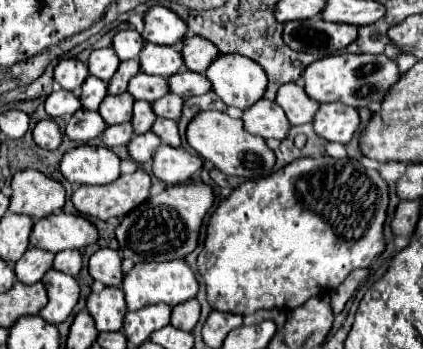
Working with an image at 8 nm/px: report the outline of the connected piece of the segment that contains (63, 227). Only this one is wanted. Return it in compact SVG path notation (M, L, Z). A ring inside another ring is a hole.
M59 212L59 214L49 214L41 220L37 220L33 224L33 230L31 230L31 236L29 236L29 244L35 246L35 248L41 248L41 250L47 250L47 252L61 252L61 250L79 250L79 248L85 248L87 244L93 244L97 240L97 230L95 226L81 214L65 214L65 212Z

